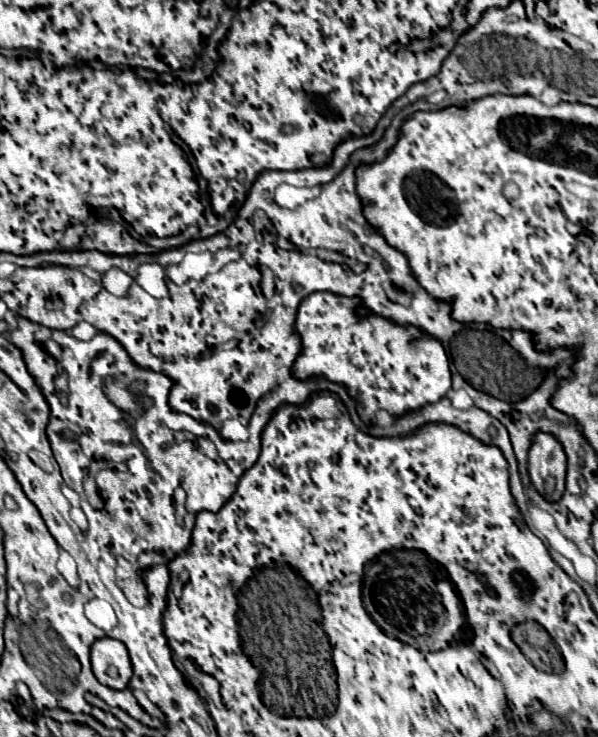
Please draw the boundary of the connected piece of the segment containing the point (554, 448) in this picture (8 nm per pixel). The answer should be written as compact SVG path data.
M537 432L529 448L529 476L537 492L557 502L565 490L567 456L561 442L549 432Z

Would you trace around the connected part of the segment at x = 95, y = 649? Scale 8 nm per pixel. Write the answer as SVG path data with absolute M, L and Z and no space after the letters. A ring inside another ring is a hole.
M115 638L95 640L91 646L91 666L95 678L113 690L125 690L133 674L125 644Z

